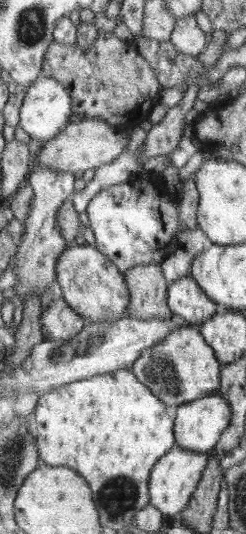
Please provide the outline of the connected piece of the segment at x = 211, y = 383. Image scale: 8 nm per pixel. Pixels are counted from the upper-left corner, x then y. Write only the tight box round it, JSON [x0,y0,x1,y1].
[131,324,223,410]

